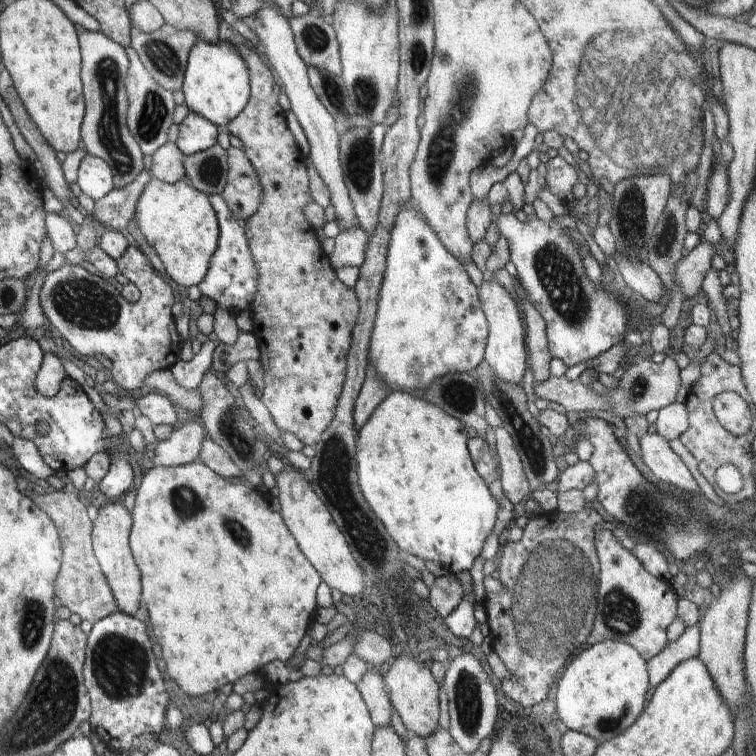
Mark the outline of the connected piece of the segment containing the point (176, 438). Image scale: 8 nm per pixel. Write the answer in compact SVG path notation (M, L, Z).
M187 421L180 424L168 440L156 445L154 464L170 468L193 463L200 454L206 436L207 432L199 422Z

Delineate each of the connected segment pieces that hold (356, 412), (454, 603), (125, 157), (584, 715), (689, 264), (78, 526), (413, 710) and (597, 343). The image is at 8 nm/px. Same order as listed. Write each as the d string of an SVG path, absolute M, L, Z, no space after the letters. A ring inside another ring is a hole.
M370 366L365 368L364 382L362 383L360 392L358 393L355 407L353 410L353 419L355 422L355 430L358 432L378 404L380 404L392 392L378 374L378 371Z
M449 571L444 576L436 577L435 583L429 588L428 599L432 608L445 619L456 610L463 593L461 582Z
M75 25L81 50L81 81L85 100L85 115L81 124L81 138L88 154L101 158L110 166L114 186L124 188L134 182L144 170L144 154L127 125L128 97L125 76L129 58L123 46L110 40L102 31L89 31Z
M602 641L582 650L566 666L556 688L557 716L570 730L592 737L598 744L616 738L643 713L646 694L650 688L647 661L629 644L620 641Z
M705 240L678 262L675 272L677 283L687 297L692 298L701 289L705 274L712 268L714 254L728 255L722 245L716 246Z
M58 489L39 495L33 501L50 517L61 540L61 567L54 581L54 592L60 598L60 602L71 614L76 613L81 620L91 623L117 613L119 606L94 554L91 539L93 522L88 517L88 504L82 494L77 491L67 493Z
M402 653L390 665L390 669L383 676L383 679L387 692L390 692L391 705L398 712L408 731L424 739L439 728L438 692L440 692L440 684L437 676L431 673L421 659L416 659L409 653Z
M510 213L500 215L496 222L500 234L508 240L510 260L516 267L517 277L523 290L529 295L534 308L545 320L546 334L548 339L549 353L551 358L560 358L569 368L580 362L586 362L594 357L600 356L610 350L615 344L621 343L626 334L632 329L637 320L634 304L625 302L622 298L608 292L604 286L608 283L603 281L600 285L594 285L588 278L583 267L583 258L574 245L574 240L568 235L566 229L562 229L555 221L547 223L539 218L521 222Z

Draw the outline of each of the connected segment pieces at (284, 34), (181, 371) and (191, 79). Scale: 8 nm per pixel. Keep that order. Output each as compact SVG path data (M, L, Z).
M270 6L244 18L243 21L248 28L254 30L256 36L260 39L261 46L263 46L270 64L272 64L272 69L274 68L279 76L279 84L291 102L291 109L294 111L302 130L304 130L309 142L308 157L312 160L322 182L328 188L330 202L334 206L335 220L340 232L353 229L359 222L343 178L339 155L340 132L335 127L334 117L326 110L326 107L320 102L314 89L310 86L307 66L298 54L294 33L290 28L288 19Z
M207 341L201 344L200 351L192 360L178 360L169 369L172 376L180 386L186 390L197 389L204 375L211 370L211 358L218 341Z
M198 40L190 49L181 90L184 103L190 111L202 115L220 130L225 130L227 124L244 110L249 101L249 72L230 42L211 45Z

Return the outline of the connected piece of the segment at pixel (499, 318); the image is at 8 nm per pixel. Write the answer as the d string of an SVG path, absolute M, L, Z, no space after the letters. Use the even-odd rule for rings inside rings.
M496 278L483 280L478 290L481 307L489 324L484 359L502 380L510 384L522 385L527 359L524 326L518 306Z

